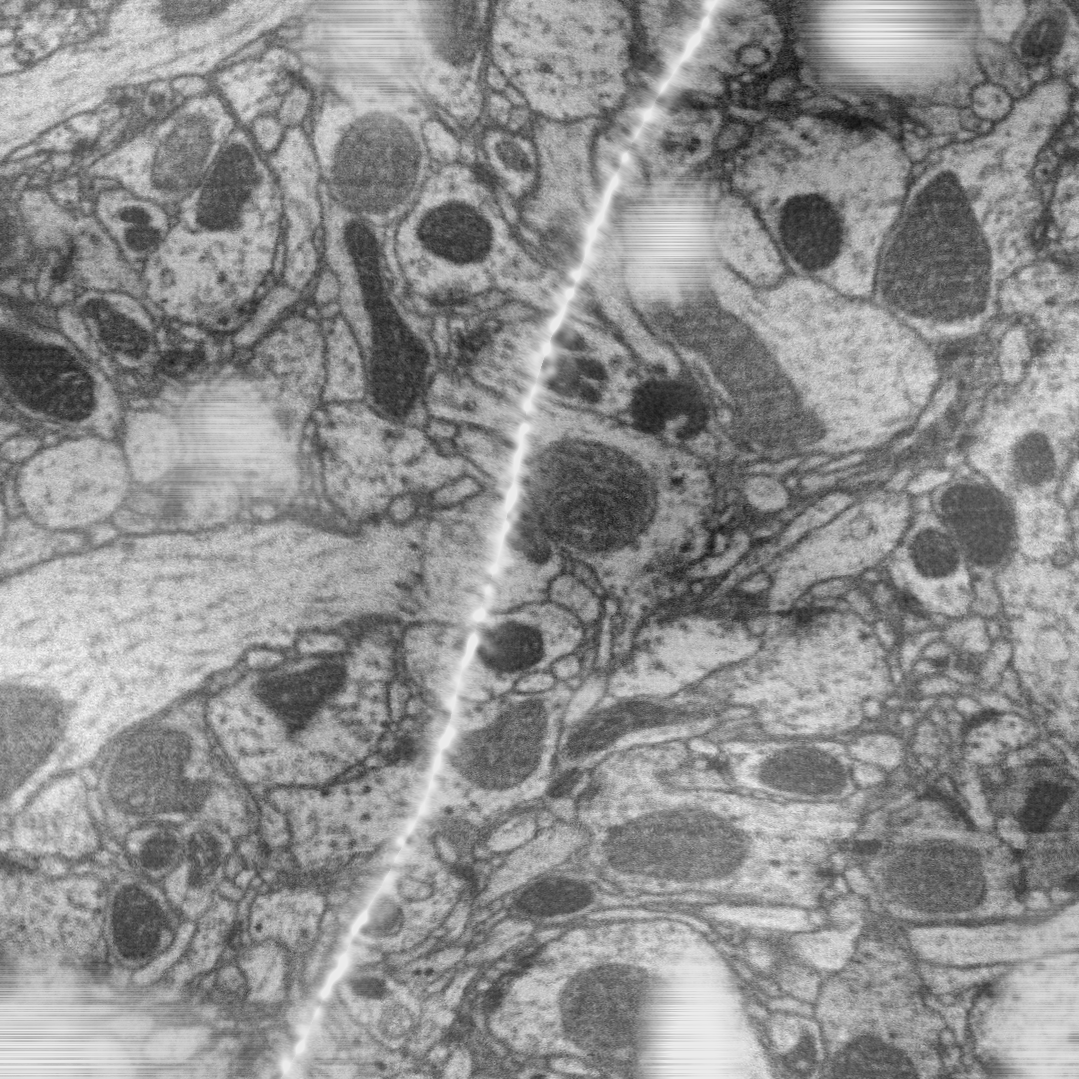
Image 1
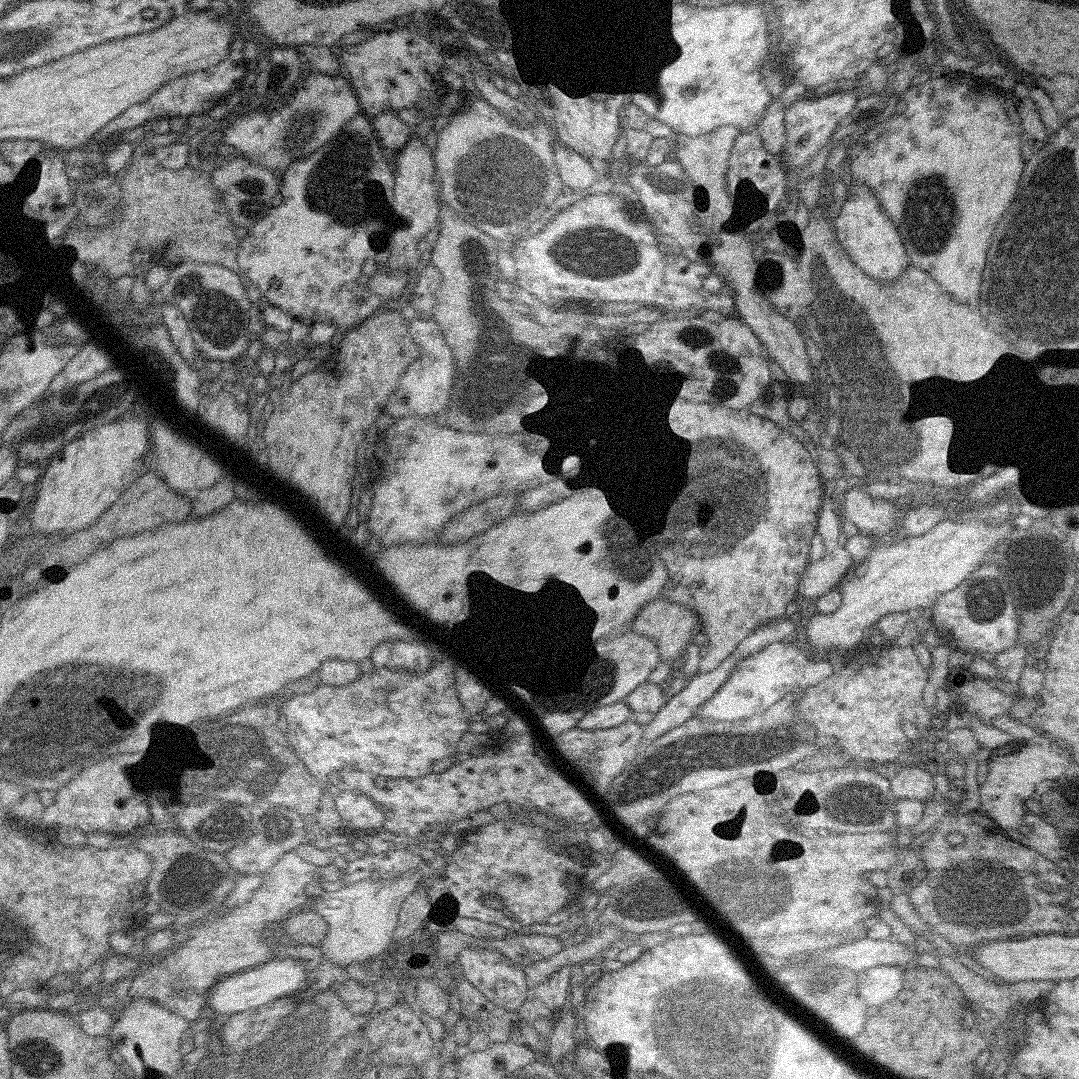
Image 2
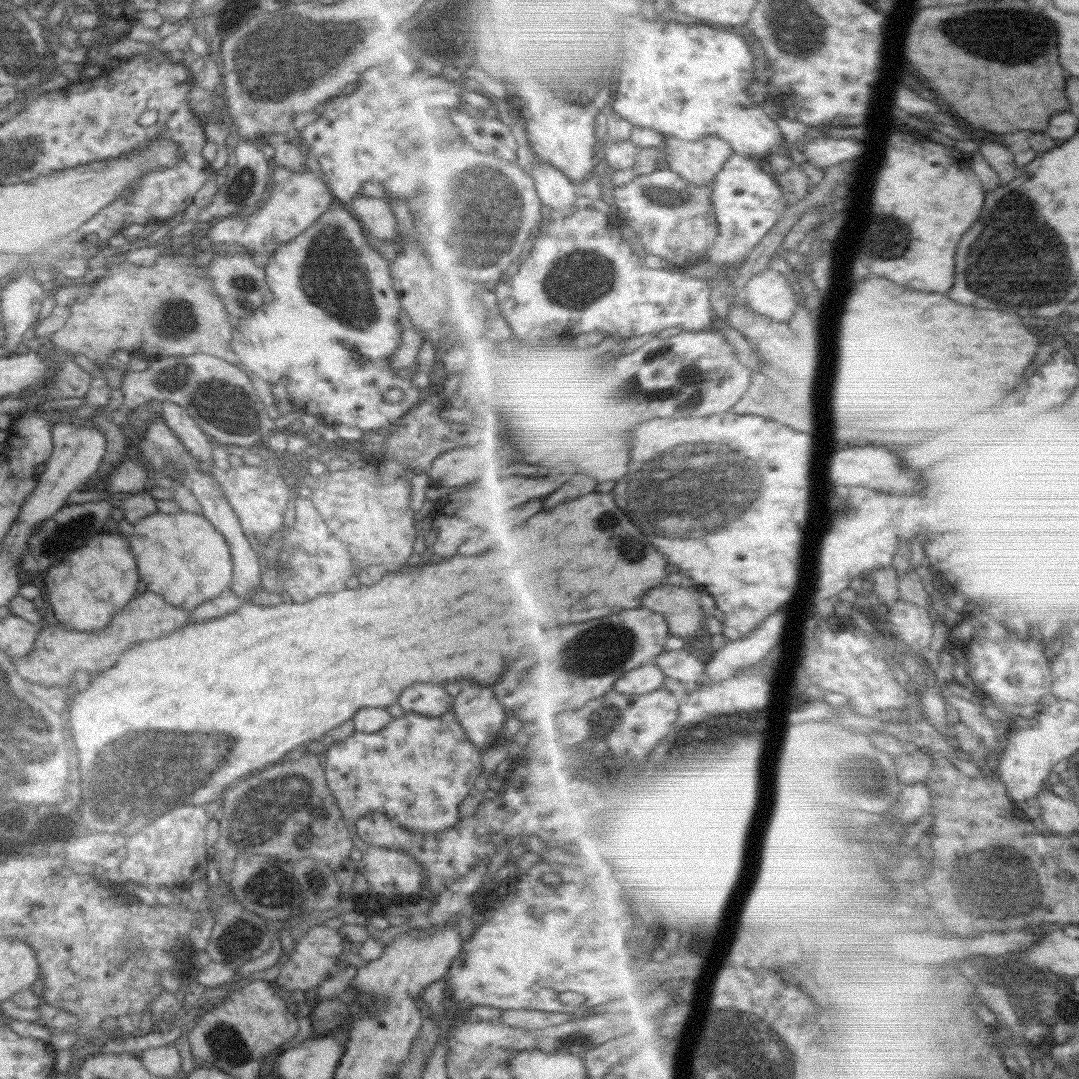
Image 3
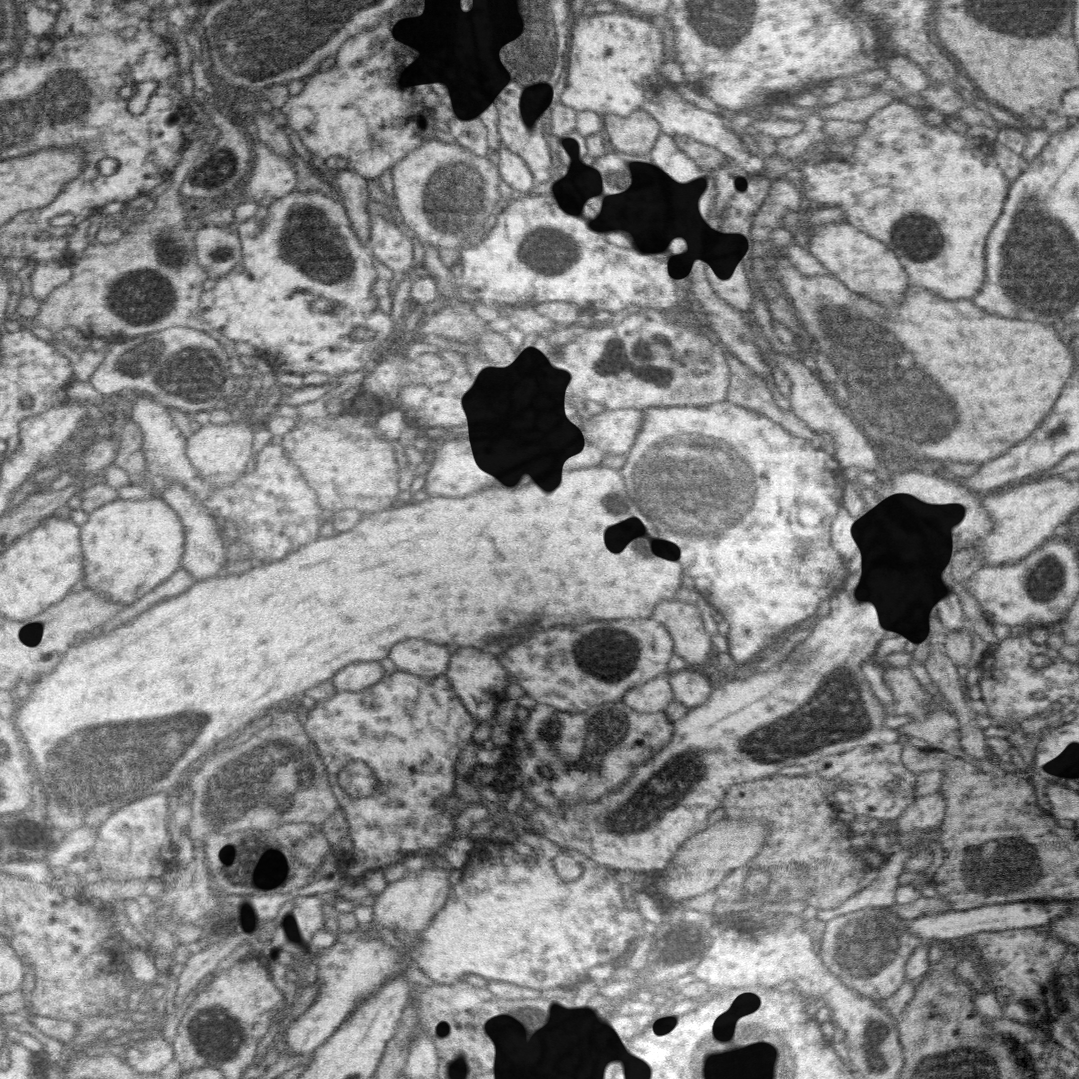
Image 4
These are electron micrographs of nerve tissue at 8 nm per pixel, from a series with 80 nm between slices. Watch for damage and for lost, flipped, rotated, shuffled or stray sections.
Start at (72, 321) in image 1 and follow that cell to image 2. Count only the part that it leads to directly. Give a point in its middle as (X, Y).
(178, 329)

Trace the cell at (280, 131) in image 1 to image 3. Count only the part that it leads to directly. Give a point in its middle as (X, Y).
(374, 215)

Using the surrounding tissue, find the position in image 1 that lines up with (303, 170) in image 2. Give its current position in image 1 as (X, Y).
(190, 194)

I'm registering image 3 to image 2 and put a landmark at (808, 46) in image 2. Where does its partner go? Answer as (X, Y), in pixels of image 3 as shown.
(813, 85)

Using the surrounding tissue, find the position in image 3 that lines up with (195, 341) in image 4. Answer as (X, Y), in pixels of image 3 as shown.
(225, 371)

